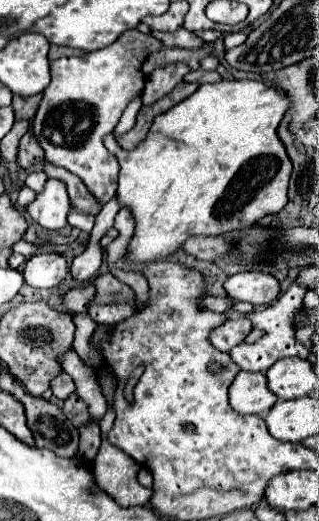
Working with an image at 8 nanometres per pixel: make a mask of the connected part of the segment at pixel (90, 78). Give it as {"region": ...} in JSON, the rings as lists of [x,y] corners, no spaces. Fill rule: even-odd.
{"region":[[[133,29],[95,53],[61,57],[53,61],[51,83],[43,91],[43,99],[31,123],[33,135],[45,151],[45,159],[79,175],[89,191],[93,191],[105,205],[117,191],[119,163],[117,157],[103,145],[103,137],[115,129],[129,101],[143,93],[153,69],[173,63],[187,63],[195,71],[199,69],[201,59],[209,55],[213,55],[211,43],[203,43],[199,49],[165,47],[159,39]]]}

